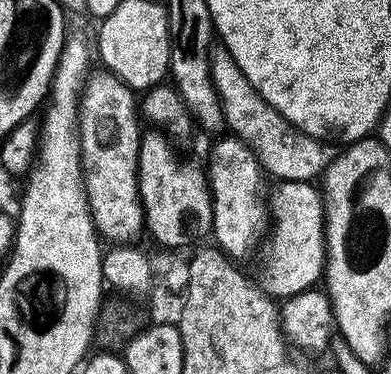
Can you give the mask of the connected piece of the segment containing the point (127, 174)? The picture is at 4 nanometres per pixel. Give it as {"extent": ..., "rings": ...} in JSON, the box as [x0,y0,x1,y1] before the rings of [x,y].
{"extent":[79,68,145,244],"rings":[[[101,68],[90,73],[85,79],[85,89],[81,91],[79,103],[79,133],[81,135],[81,169],[85,175],[85,194],[89,197],[89,211],[93,217],[93,227],[98,235],[109,244],[133,244],[143,234],[145,213],[141,207],[137,169],[139,150],[143,137],[143,118],[139,113],[139,98],[123,80],[119,80],[108,70]]]}

